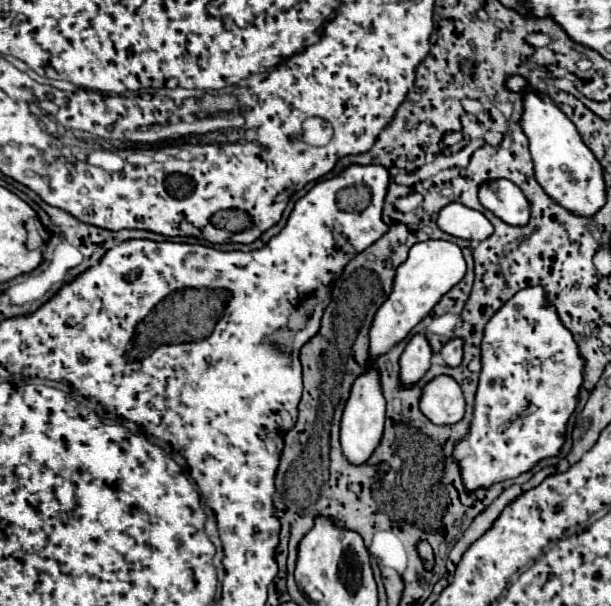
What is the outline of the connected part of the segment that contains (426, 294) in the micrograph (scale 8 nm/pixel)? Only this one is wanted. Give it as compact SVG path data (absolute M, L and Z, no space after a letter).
M446 240L416 242L408 252L406 262L402 262L396 270L390 296L374 314L370 326L370 358L376 360L378 356L394 348L398 342L402 342L410 334L410 330L434 308L442 294L456 286L464 278L464 274L466 262L460 246Z

